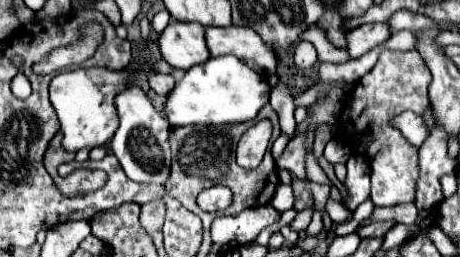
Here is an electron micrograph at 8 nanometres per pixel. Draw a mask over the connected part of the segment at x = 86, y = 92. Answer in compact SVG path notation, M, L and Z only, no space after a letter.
M79 68L61 72L51 80L49 98L63 132L63 148L67 152L79 152L83 148L99 148L113 138L119 118L113 98L127 86L127 72L109 72L103 68Z

